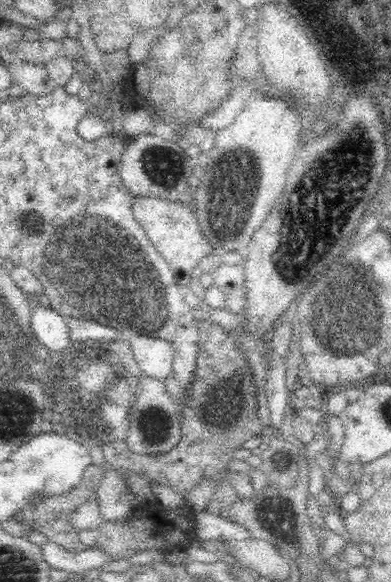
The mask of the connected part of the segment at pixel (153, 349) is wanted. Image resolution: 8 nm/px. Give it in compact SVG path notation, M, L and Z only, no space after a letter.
M130 334L129 338L135 361L138 361L142 373L161 379L171 373L174 349L166 341L140 334Z

